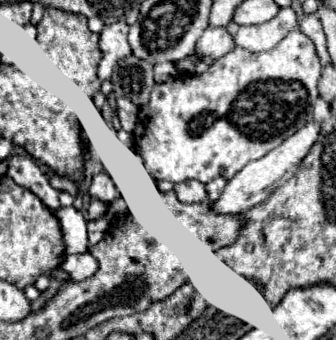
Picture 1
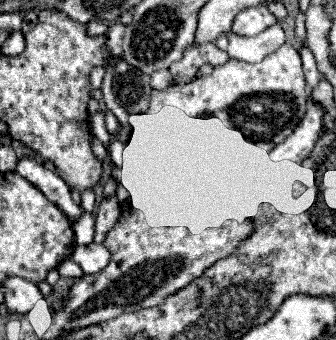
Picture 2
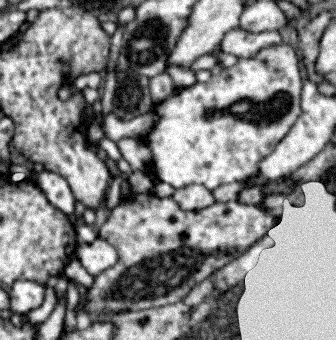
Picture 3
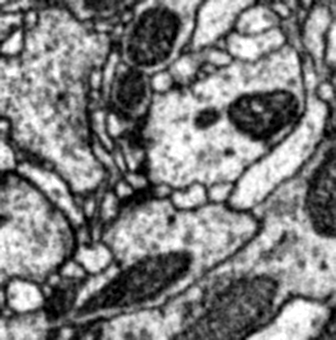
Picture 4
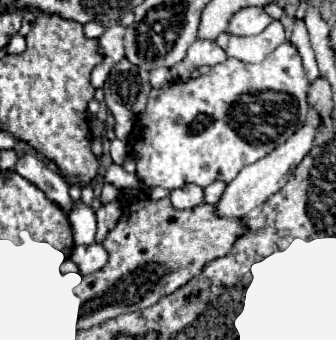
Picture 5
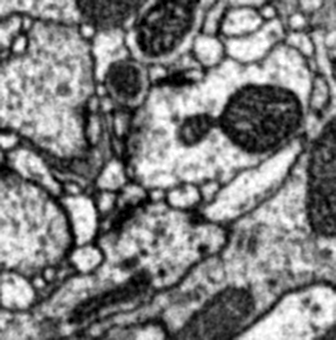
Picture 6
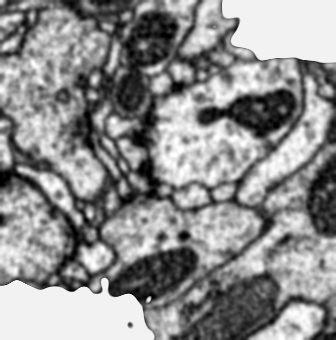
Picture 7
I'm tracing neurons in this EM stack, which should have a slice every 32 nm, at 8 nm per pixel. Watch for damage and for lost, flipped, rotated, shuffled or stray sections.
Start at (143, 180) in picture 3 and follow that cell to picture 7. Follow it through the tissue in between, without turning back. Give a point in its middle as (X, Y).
(142, 184)

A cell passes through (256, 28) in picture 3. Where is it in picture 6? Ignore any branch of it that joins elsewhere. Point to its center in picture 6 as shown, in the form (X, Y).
(237, 22)

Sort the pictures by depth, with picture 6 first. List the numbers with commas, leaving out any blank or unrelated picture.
6, 1, 5, 2, 4, 7, 3

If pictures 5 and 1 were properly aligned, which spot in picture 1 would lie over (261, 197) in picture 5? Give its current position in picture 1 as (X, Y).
(270, 187)

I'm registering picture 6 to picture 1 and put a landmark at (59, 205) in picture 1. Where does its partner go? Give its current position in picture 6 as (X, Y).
(67, 197)

